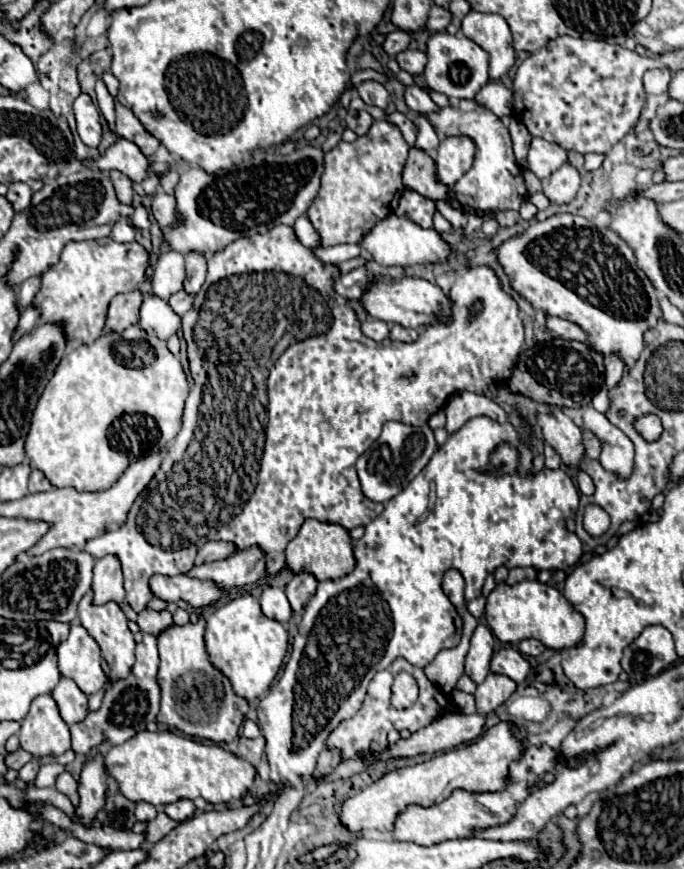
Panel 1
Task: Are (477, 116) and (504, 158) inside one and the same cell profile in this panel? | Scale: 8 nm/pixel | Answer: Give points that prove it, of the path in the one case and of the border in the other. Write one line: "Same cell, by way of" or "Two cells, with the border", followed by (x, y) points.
Same cell, by way of (492, 138)

